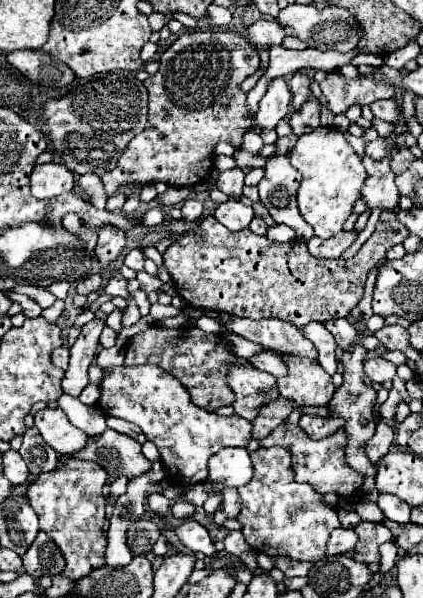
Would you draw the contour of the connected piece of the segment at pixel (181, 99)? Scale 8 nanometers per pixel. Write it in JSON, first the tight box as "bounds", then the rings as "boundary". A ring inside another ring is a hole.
{"bounds":[101,30,259,196],"boundary":[[[191,30],[191,32],[181,34],[181,36],[179,36],[179,38],[177,38],[177,40],[175,40],[175,42],[161,54],[159,60],[161,60],[159,70],[143,82],[145,88],[147,88],[147,92],[149,92],[149,116],[147,116],[147,128],[145,128],[141,134],[137,134],[137,136],[129,142],[129,146],[127,146],[125,152],[121,154],[117,166],[115,166],[111,172],[107,172],[107,174],[101,176],[101,182],[103,182],[103,188],[105,188],[107,196],[117,194],[119,190],[125,192],[125,196],[131,196],[131,194],[135,192],[135,186],[133,186],[133,184],[137,184],[137,186],[147,186],[147,184],[155,184],[155,182],[165,182],[165,184],[169,184],[169,186],[193,186],[193,184],[199,184],[199,182],[203,182],[203,178],[209,178],[207,174],[211,174],[213,160],[215,160],[213,146],[215,146],[217,142],[229,142],[229,144],[233,144],[233,146],[239,146],[239,144],[241,144],[241,136],[243,136],[245,130],[253,128],[255,132],[259,132],[259,128],[255,128],[255,120],[251,118],[249,110],[245,108],[245,94],[239,90],[241,82],[243,82],[247,76],[251,76],[251,74],[259,68],[259,52],[257,52],[257,48],[251,46],[241,34],[237,34],[237,32]]]}

